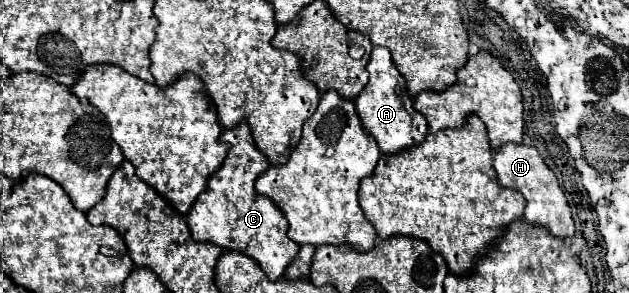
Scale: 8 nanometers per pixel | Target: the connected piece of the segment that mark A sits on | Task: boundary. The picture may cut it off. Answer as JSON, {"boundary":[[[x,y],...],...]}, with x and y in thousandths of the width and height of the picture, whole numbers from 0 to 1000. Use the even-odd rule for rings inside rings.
{"boundary":[[[595,160],[585,215],[585,290],[566,331],[566,379],[576,413],[579,447],[598,474],[610,529],[626,529],[668,495],[677,474],[680,427],[677,406],[655,365],[655,338],[645,317],[642,263],[623,215],[623,188],[614,160]]]}

